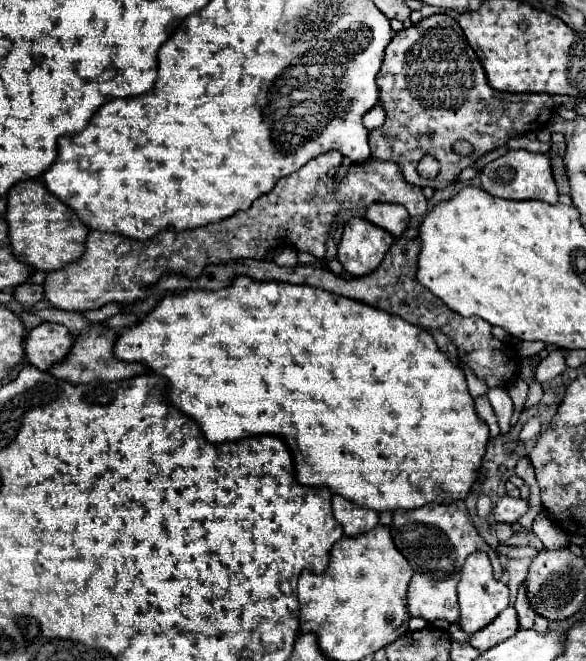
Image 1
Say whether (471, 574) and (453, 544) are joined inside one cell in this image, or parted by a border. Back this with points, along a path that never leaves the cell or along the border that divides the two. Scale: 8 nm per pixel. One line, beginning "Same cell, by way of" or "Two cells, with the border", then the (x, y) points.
Two cells, with the border (460, 612), (457, 588), (461, 579), (461, 570), (469, 554), (476, 551), (486, 551), (492, 564), (493, 576), (497, 580), (503, 579)

